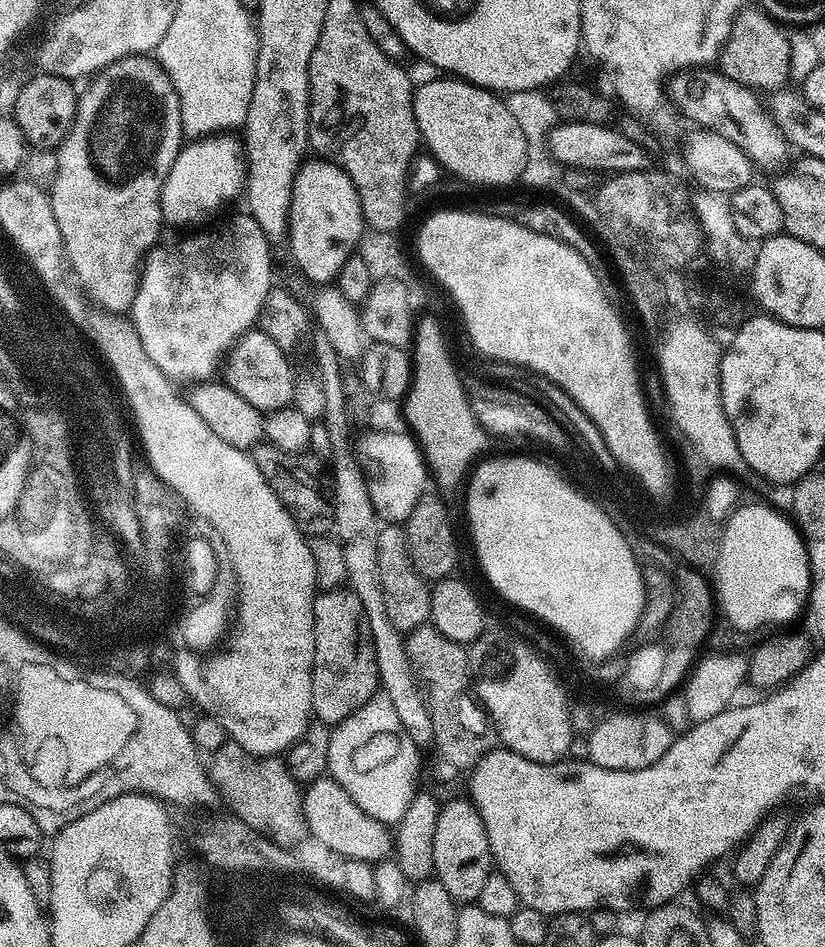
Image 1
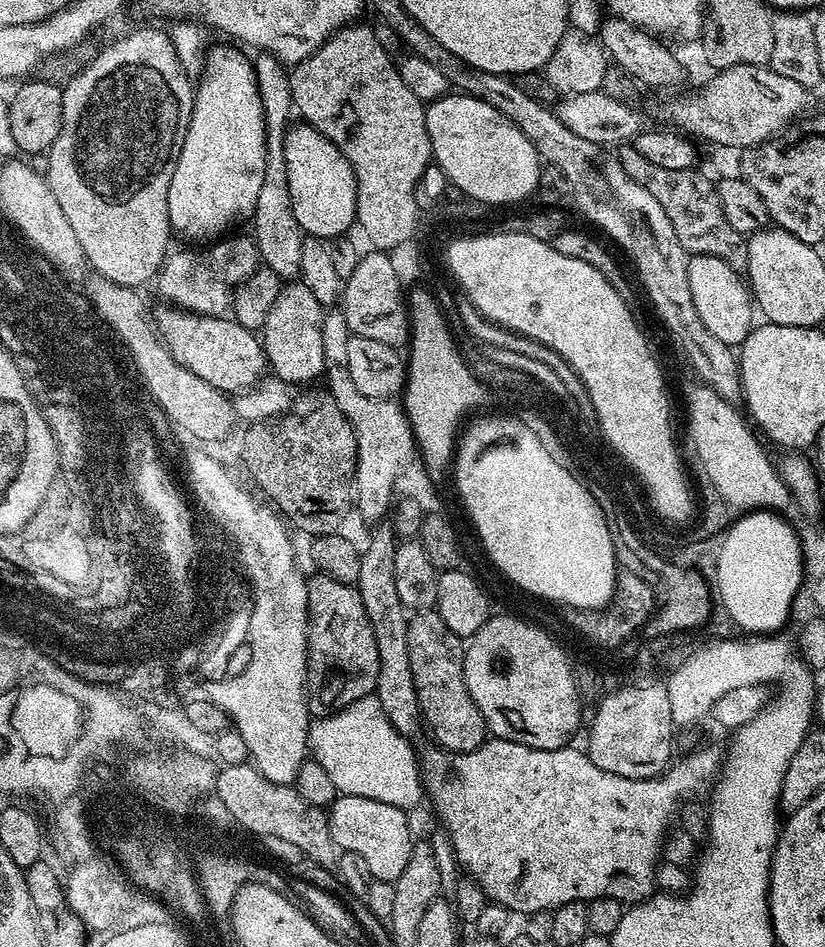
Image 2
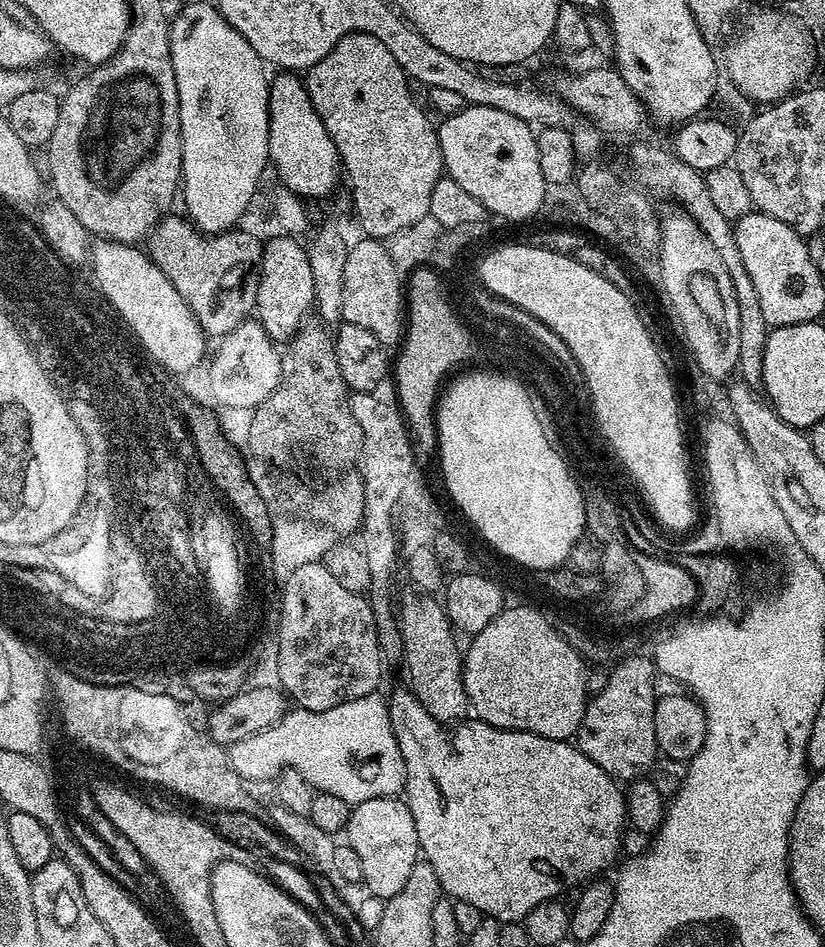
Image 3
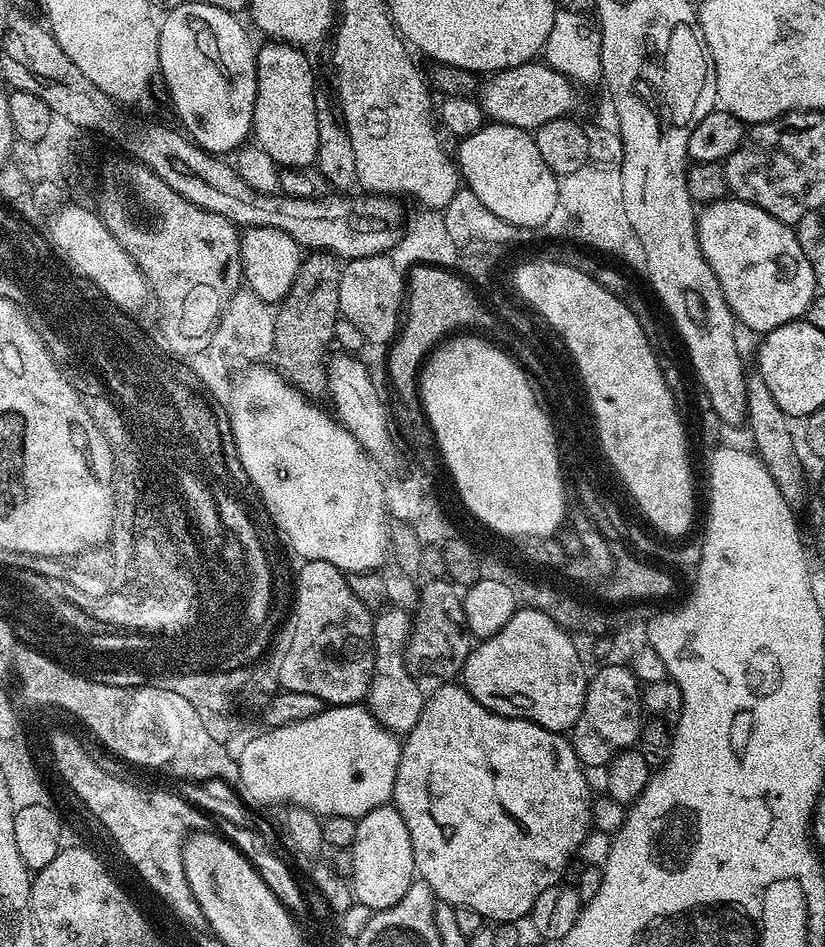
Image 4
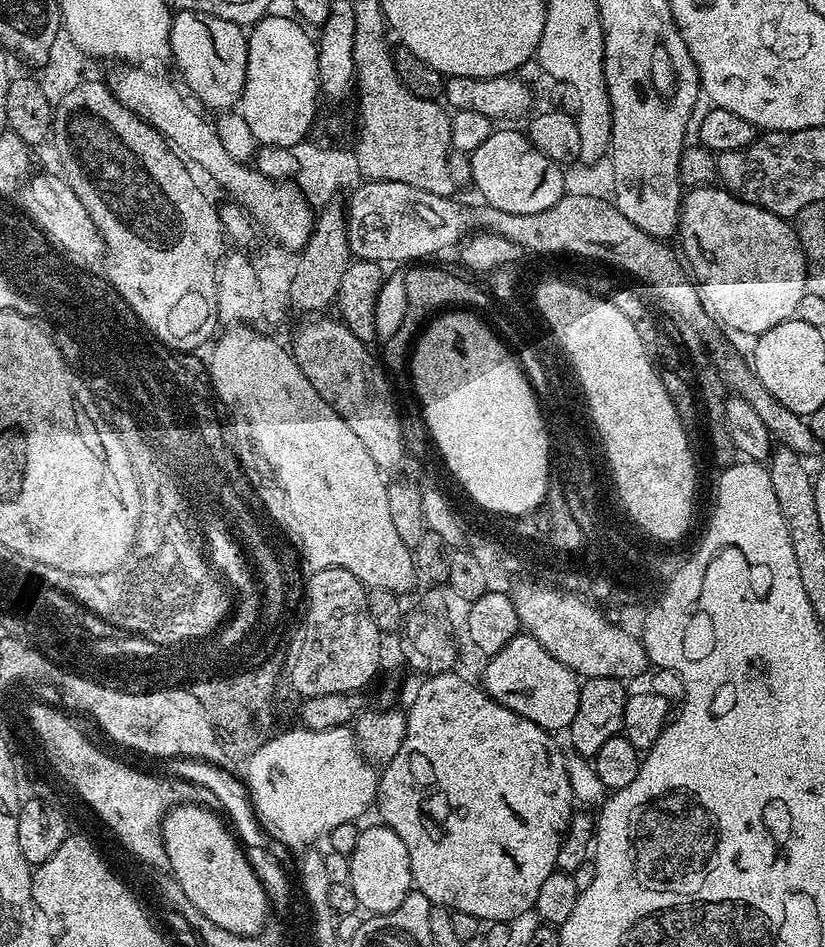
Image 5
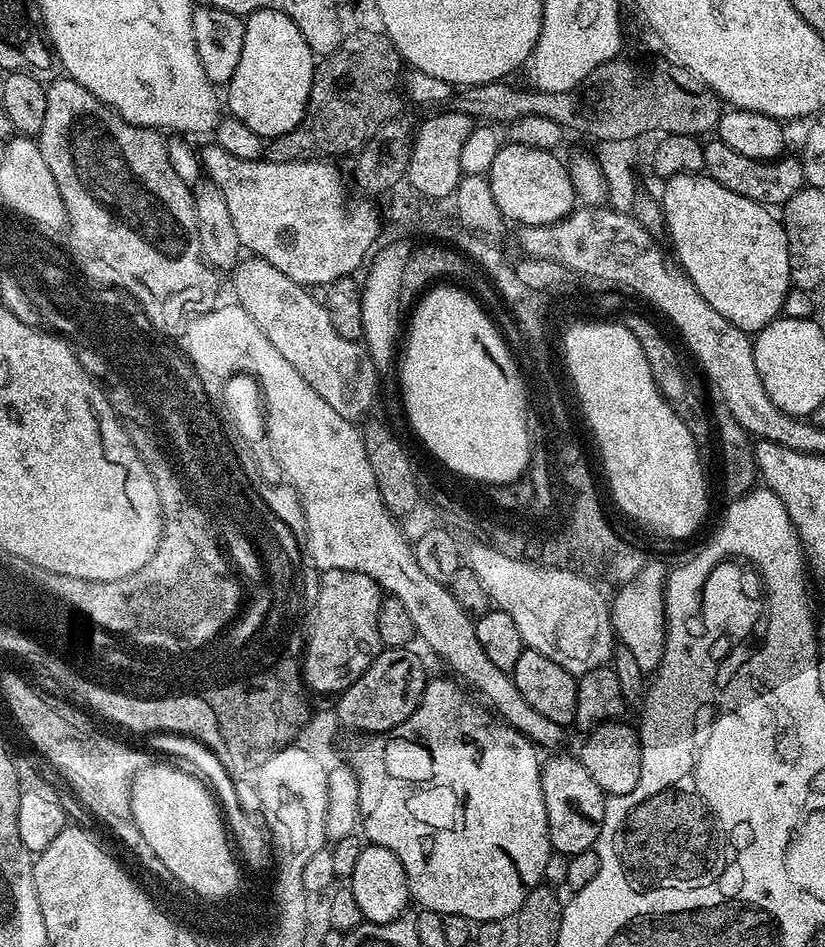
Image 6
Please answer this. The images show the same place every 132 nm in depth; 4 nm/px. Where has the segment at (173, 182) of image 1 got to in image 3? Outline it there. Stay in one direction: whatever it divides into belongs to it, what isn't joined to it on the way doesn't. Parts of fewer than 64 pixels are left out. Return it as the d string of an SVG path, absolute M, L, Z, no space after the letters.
M188 4L175 17L170 20L168 29L170 34L170 62L174 66L174 82L178 86L178 114L180 115L180 159L182 161L182 200L184 196L184 208L187 219L195 224L198 231L205 234L219 234L235 229L244 219L245 212L249 211L252 199L256 196L256 187L264 176L264 167L269 167L268 158L268 86L270 83L269 73L266 71L264 59L257 54L254 46L226 22L219 7L212 4Z

